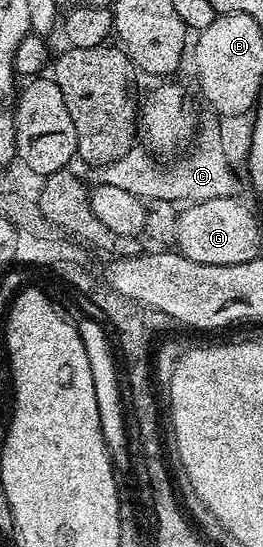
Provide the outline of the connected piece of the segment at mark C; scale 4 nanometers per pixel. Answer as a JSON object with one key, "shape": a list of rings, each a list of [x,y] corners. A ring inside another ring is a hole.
{"shape":[[[208,125],[203,129],[204,126],[195,134],[194,144],[191,148],[180,155],[185,155],[185,157],[177,156],[175,158],[177,161],[173,165],[163,165],[162,162],[155,161],[155,159],[160,159],[153,156],[147,148],[132,148],[126,155],[122,155],[122,159],[103,166],[103,184],[119,187],[122,191],[130,191],[130,195],[139,197],[145,202],[191,203],[219,197],[236,197],[238,193],[236,191],[236,173],[232,170],[231,163],[228,162],[224,141],[214,126]]]}

